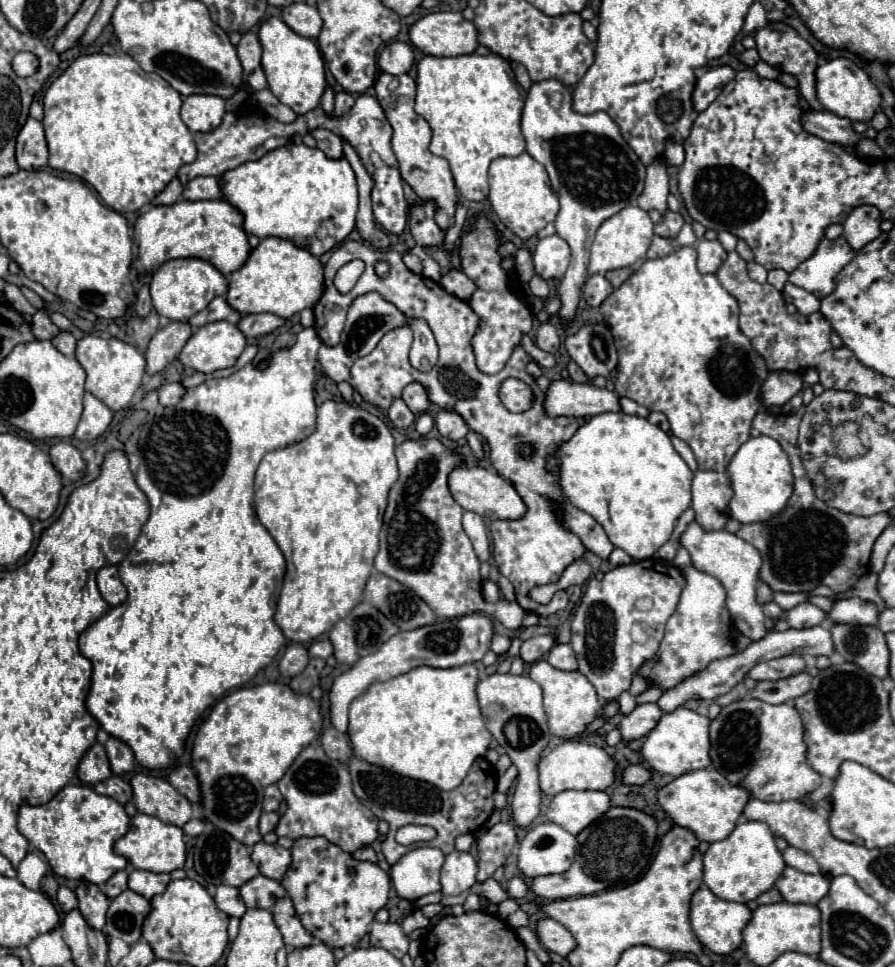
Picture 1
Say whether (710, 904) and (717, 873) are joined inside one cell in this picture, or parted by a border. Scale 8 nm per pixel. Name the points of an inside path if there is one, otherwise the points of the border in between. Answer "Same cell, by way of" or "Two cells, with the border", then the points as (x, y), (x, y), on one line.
Two cells, with the border (704, 884), (715, 895), (717, 895), (719, 899), (747, 904)

